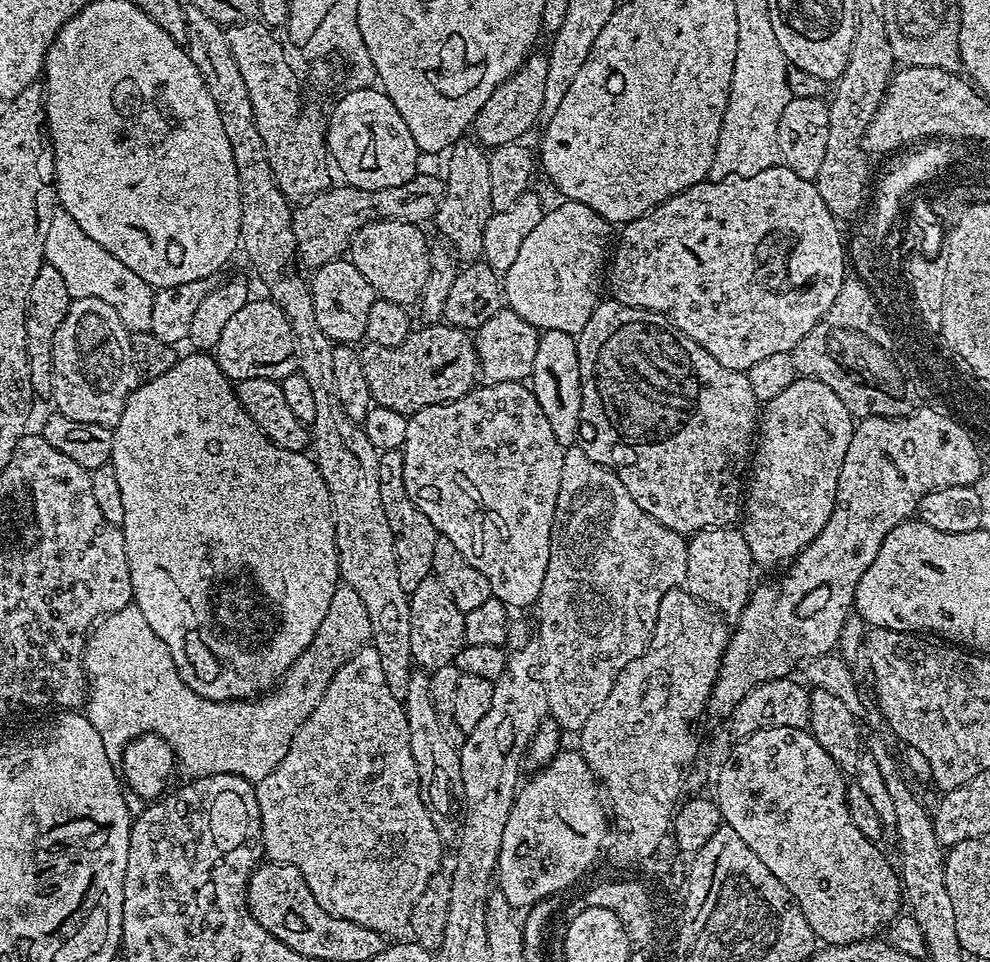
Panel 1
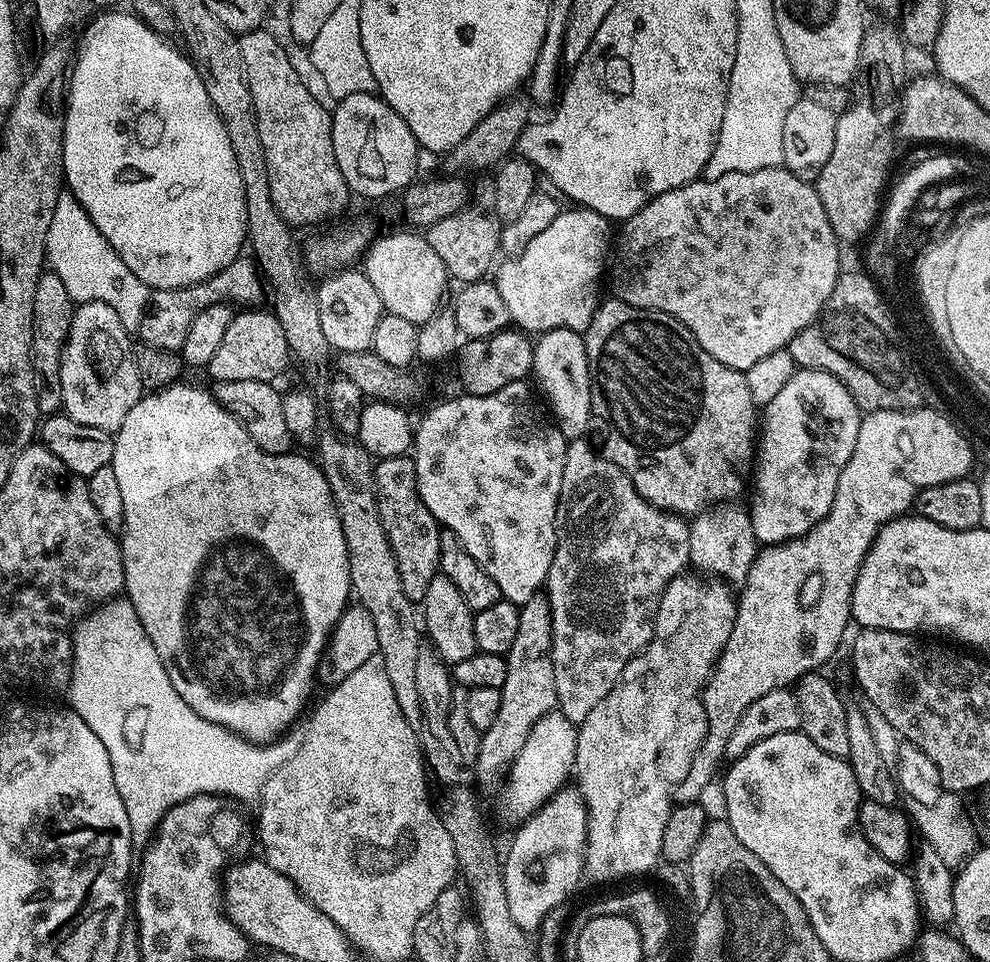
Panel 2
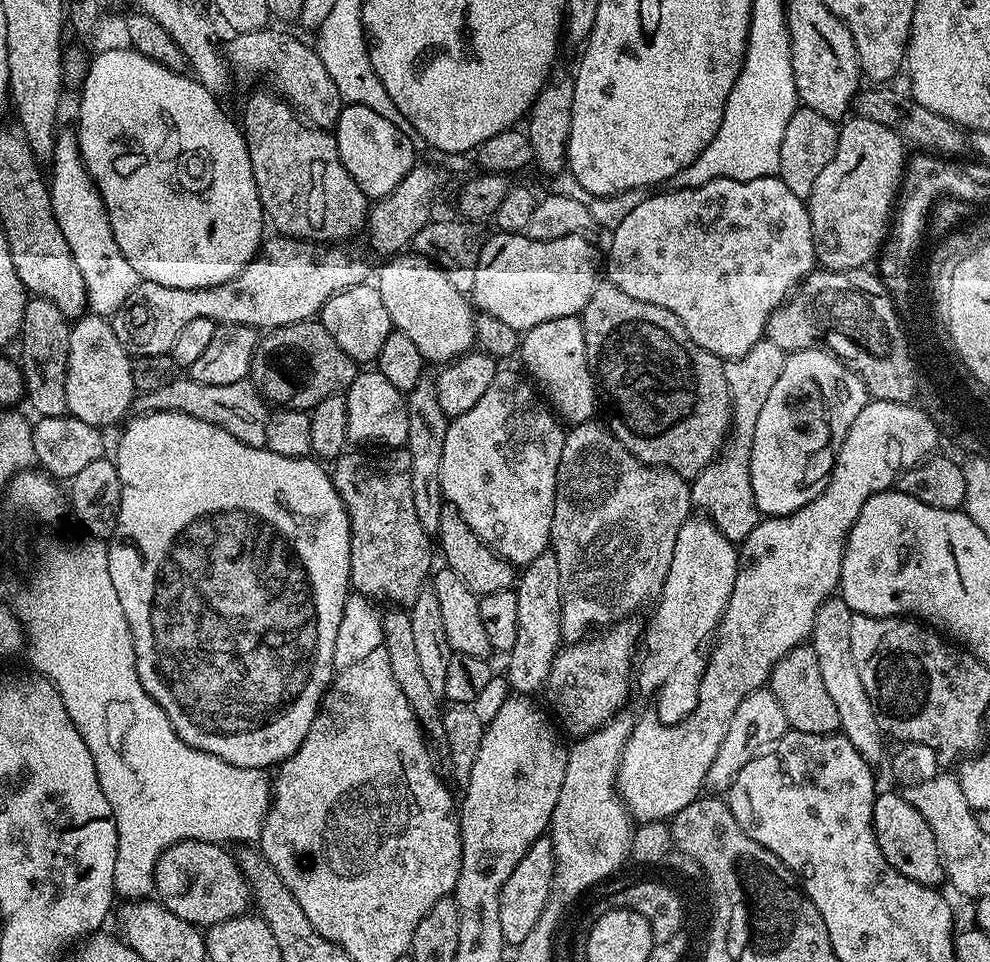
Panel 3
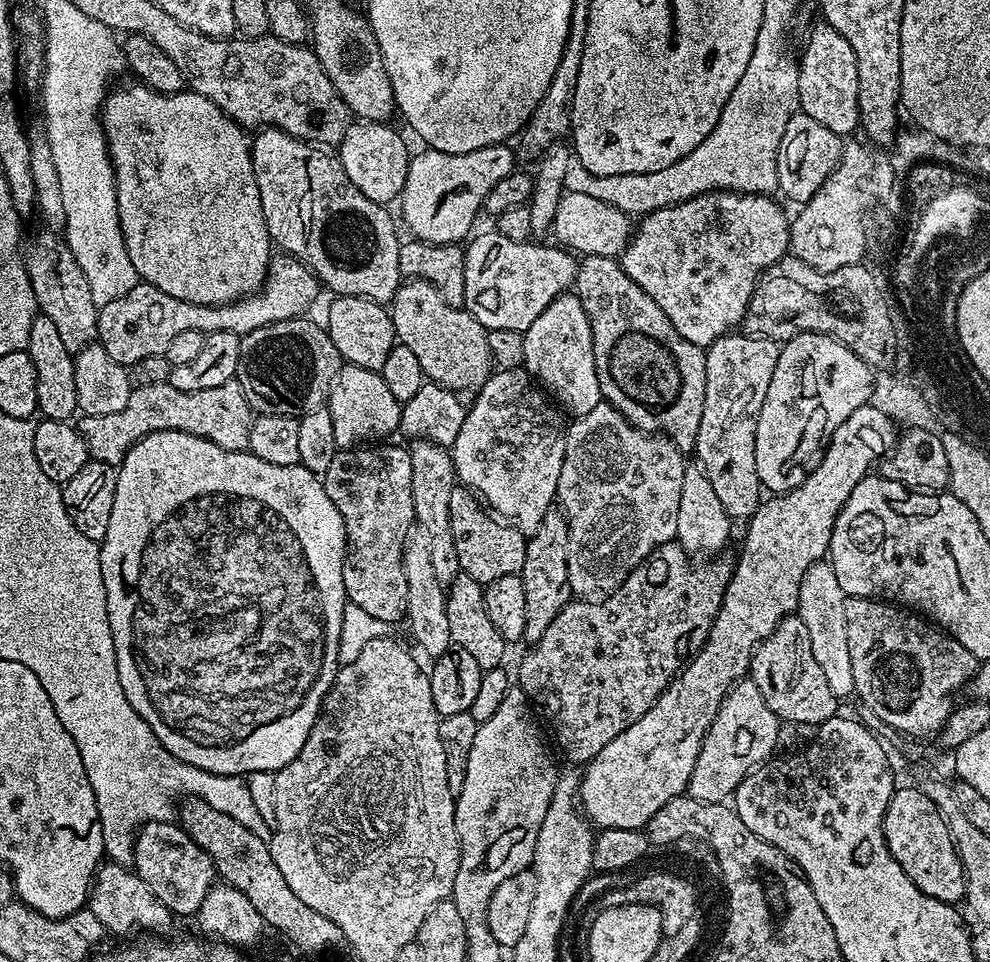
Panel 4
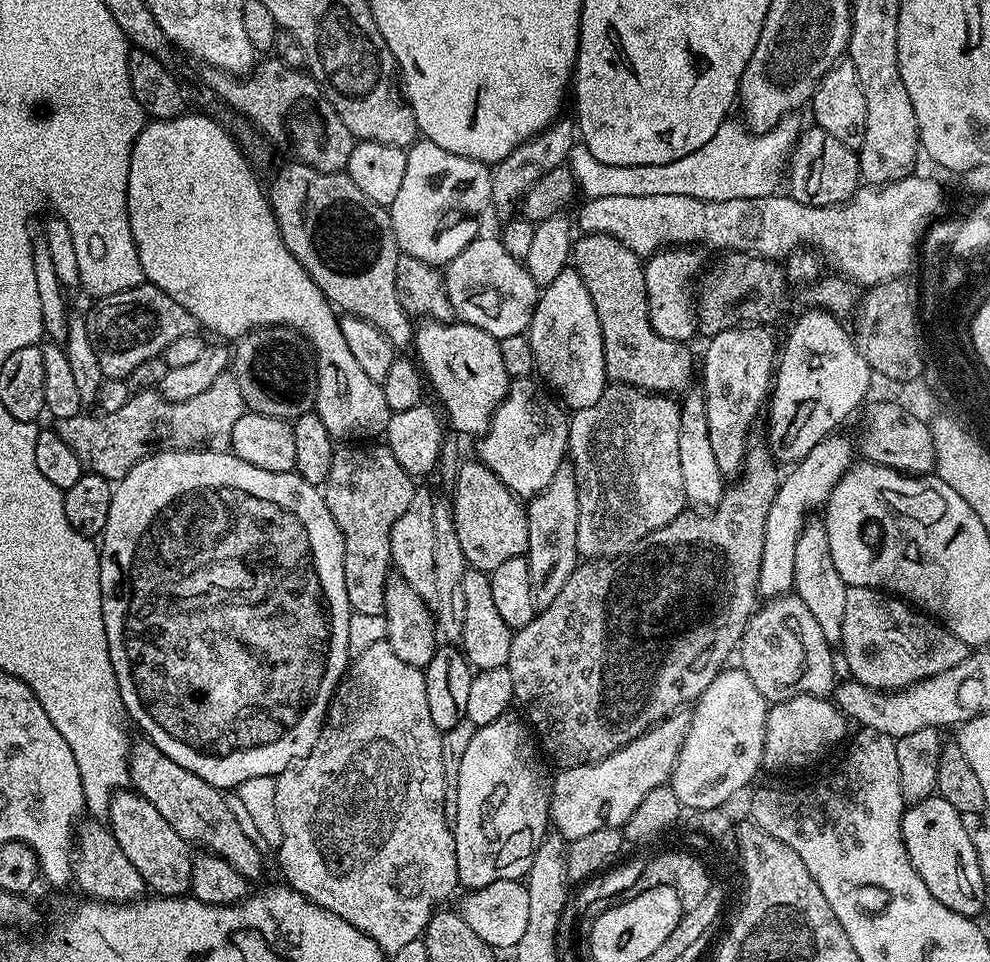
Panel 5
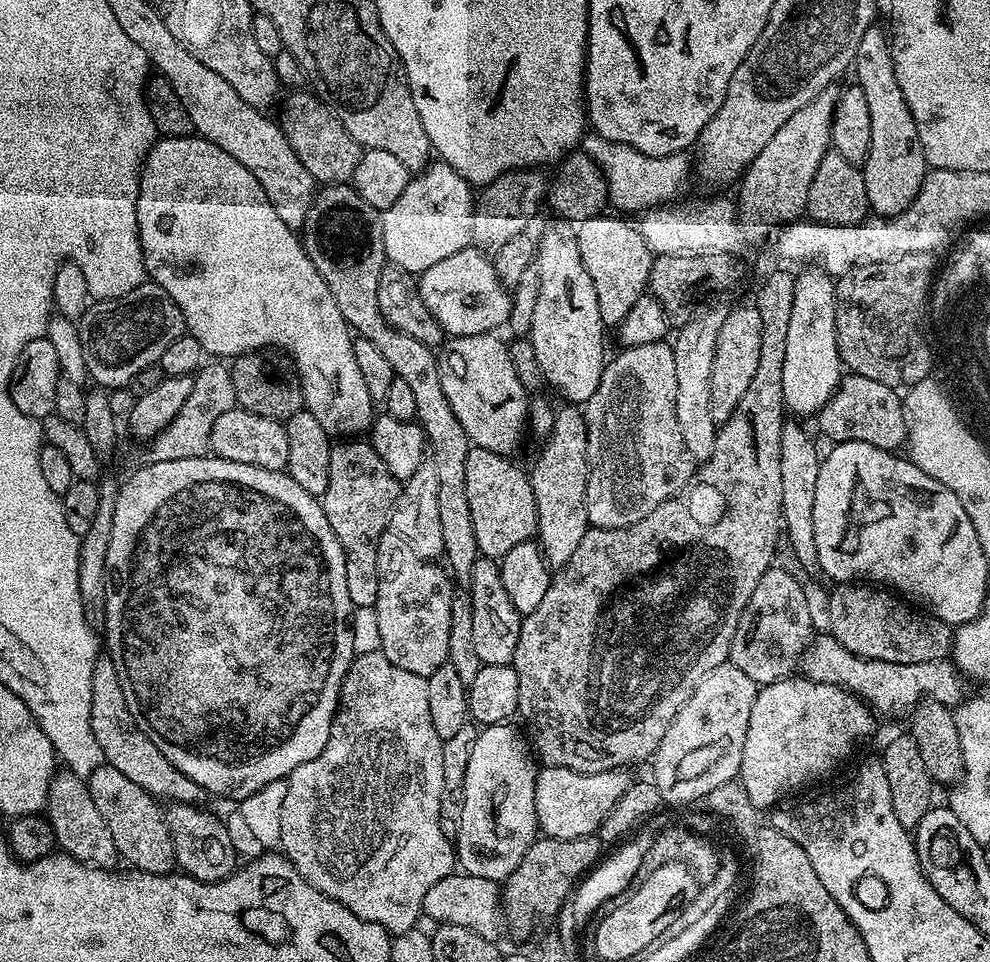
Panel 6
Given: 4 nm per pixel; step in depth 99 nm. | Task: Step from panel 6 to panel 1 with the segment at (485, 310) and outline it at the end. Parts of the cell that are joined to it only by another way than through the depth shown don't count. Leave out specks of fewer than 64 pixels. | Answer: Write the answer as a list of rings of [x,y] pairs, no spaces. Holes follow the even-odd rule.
[[[561,203],[561,208],[545,219],[534,229],[530,243],[516,259],[515,266],[508,273],[506,282],[506,304],[511,311],[519,314],[544,332],[560,332],[572,337],[579,337],[592,315],[602,303],[600,287],[606,284],[606,269],[610,264],[610,244],[608,235],[614,232],[613,225],[607,224],[594,210],[581,204]]]

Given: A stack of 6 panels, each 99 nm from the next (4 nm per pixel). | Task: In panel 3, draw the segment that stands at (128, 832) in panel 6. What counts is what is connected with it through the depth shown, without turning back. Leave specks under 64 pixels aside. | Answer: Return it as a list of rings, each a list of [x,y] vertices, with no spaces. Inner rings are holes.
[[[180,840],[164,851],[156,863],[155,895],[159,903],[169,908],[178,918],[197,926],[211,926],[226,922],[235,916],[245,915],[250,908],[250,889],[236,864],[236,857],[227,847],[205,840]]]

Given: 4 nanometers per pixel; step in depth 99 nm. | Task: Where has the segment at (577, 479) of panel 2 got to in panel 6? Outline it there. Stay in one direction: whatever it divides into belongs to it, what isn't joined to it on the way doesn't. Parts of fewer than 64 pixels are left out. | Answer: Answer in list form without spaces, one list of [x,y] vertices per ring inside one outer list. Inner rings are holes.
[[[659,340],[642,346],[624,348],[616,357],[609,359],[604,365],[604,373],[598,382],[598,390],[583,405],[582,411],[586,418],[586,454],[588,455],[588,481],[586,482],[586,510],[588,522],[593,528],[625,528],[634,522],[642,522],[650,510],[662,506],[671,496],[683,490],[692,478],[694,461],[686,450],[686,442],[682,442],[682,430],[678,430],[678,414],[674,410],[674,398],[678,398],[678,381],[674,374],[673,345]]]

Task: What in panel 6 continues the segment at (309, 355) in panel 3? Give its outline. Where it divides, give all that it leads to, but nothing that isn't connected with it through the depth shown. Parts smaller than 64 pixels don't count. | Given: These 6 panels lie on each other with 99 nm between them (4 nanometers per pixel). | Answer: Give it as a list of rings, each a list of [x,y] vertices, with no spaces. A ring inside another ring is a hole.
[[[279,350],[244,352],[231,361],[230,367],[239,407],[262,414],[262,418],[281,422],[287,422],[294,414],[305,411],[304,391],[291,356]]]

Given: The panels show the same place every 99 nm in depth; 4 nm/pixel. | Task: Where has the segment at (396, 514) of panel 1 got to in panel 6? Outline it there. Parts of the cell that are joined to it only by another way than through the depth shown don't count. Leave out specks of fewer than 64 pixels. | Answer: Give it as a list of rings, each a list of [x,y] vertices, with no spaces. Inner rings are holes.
[[[344,438],[333,443],[330,450],[330,483],[322,497],[326,522],[338,538],[346,562],[346,594],[350,594],[353,609],[375,608],[378,602],[378,542],[389,531],[392,511],[402,491],[401,481],[386,470],[386,462],[378,458],[371,443],[364,438]]]

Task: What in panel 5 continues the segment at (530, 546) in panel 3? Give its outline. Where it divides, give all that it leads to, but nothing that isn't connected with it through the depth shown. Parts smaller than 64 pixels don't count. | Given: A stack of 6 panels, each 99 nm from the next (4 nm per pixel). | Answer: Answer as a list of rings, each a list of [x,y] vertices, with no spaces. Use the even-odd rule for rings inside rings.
[[[539,379],[512,380],[506,398],[492,415],[488,431],[479,437],[478,458],[494,470],[516,496],[534,497],[550,486],[550,478],[554,478],[561,464],[565,463],[569,419],[569,413]]]

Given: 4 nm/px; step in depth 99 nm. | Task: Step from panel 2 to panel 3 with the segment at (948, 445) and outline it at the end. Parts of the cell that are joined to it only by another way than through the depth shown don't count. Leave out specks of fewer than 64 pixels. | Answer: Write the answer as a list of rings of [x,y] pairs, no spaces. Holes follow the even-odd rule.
[[[869,399],[862,414],[854,418],[854,426],[850,426],[842,446],[836,451],[836,465],[821,487],[818,498],[789,516],[761,519],[742,541],[738,555],[746,563],[736,576],[730,602],[726,602],[724,617],[720,619],[720,627],[714,637],[715,643],[707,653],[704,673],[695,693],[696,709],[677,724],[663,724],[656,716],[637,719],[622,750],[616,787],[625,808],[637,821],[670,820],[690,802],[699,799],[706,771],[714,762],[714,754],[718,754],[718,746],[722,746],[722,738],[726,738],[726,726],[730,718],[734,718],[734,710],[742,706],[742,698],[767,685],[772,667],[787,652],[811,637],[816,612],[839,589],[844,544],[848,541],[858,514],[862,514],[862,506],[866,506],[875,492],[889,491],[897,483],[902,469],[916,467],[937,451],[936,443],[940,436],[936,433],[936,424],[927,416],[929,413],[923,407],[920,409],[916,406],[912,402],[899,404],[889,400]]]

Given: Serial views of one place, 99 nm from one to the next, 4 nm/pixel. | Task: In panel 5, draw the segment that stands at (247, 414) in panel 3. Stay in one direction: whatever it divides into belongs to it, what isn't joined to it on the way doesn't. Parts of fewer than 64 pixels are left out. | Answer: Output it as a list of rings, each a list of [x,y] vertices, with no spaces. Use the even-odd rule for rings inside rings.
[[[231,371],[222,373],[214,378],[213,384],[202,394],[195,398],[189,398],[187,402],[170,402],[160,396],[159,391],[141,392],[129,395],[126,406],[113,412],[100,412],[96,416],[81,414],[74,418],[62,418],[55,421],[54,430],[74,454],[78,454],[78,462],[88,472],[98,474],[102,478],[119,482],[126,473],[138,462],[142,462],[147,456],[153,456],[155,452],[227,452],[232,446],[234,425],[238,418],[242,418],[245,412],[242,390],[238,390],[238,382]]]

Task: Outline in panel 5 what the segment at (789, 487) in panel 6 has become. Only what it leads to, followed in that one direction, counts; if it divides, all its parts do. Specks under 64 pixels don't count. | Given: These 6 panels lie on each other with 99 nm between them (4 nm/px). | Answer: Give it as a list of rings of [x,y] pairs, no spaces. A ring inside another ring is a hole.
[[[809,519],[798,538],[798,546],[794,546],[792,587],[795,595],[800,596],[802,602],[806,602],[810,614],[814,614],[814,619],[818,621],[818,626],[822,626],[822,634],[826,636],[829,644],[839,645],[848,585],[842,582],[842,574],[838,574],[838,569],[834,567],[834,558],[830,558],[830,538],[826,534],[823,519]]]

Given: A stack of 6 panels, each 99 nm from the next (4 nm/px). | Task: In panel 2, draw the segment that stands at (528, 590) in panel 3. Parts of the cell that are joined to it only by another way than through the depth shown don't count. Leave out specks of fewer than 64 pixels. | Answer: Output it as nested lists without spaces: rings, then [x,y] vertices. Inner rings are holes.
[[[535,594],[519,605],[518,638],[510,646],[506,657],[508,669],[506,682],[500,689],[498,718],[494,726],[487,728],[480,738],[480,754],[477,769],[484,772],[500,771],[511,763],[525,742],[534,722],[557,707],[552,665],[552,610],[547,595]]]

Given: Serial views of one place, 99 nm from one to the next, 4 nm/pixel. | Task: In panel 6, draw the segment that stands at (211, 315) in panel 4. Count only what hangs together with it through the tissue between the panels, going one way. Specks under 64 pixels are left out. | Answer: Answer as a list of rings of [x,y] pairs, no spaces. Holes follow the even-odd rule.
[[[141,286],[120,300],[93,303],[78,321],[78,327],[88,375],[104,390],[131,385],[138,370],[159,364],[166,346],[186,332],[182,310],[159,286]]]

